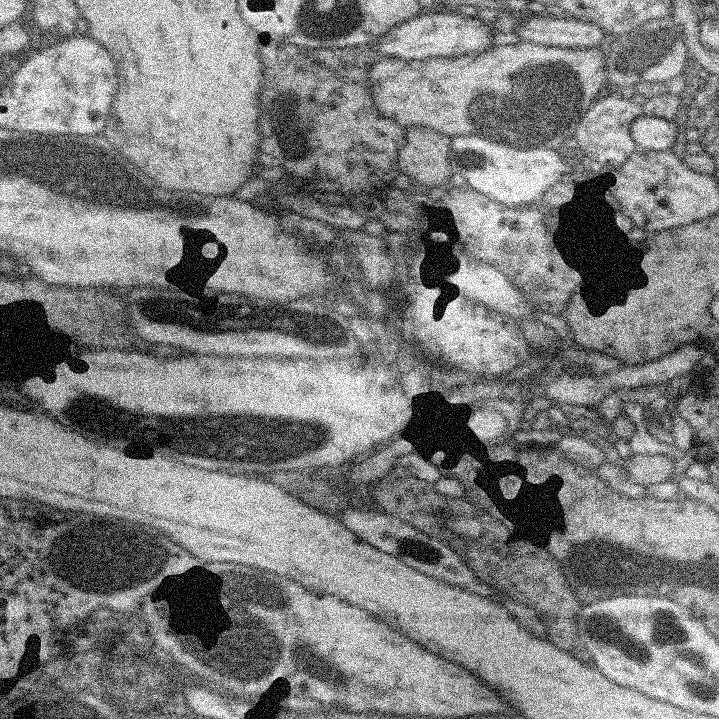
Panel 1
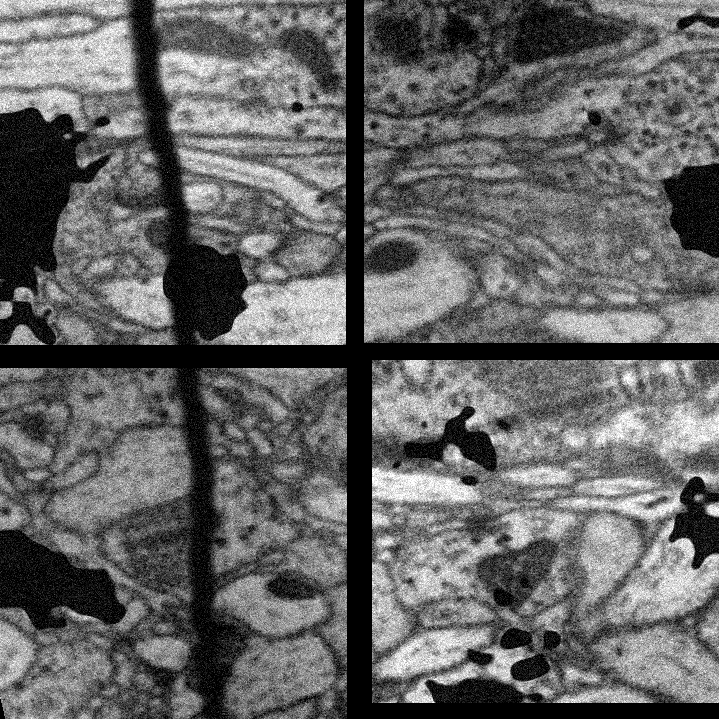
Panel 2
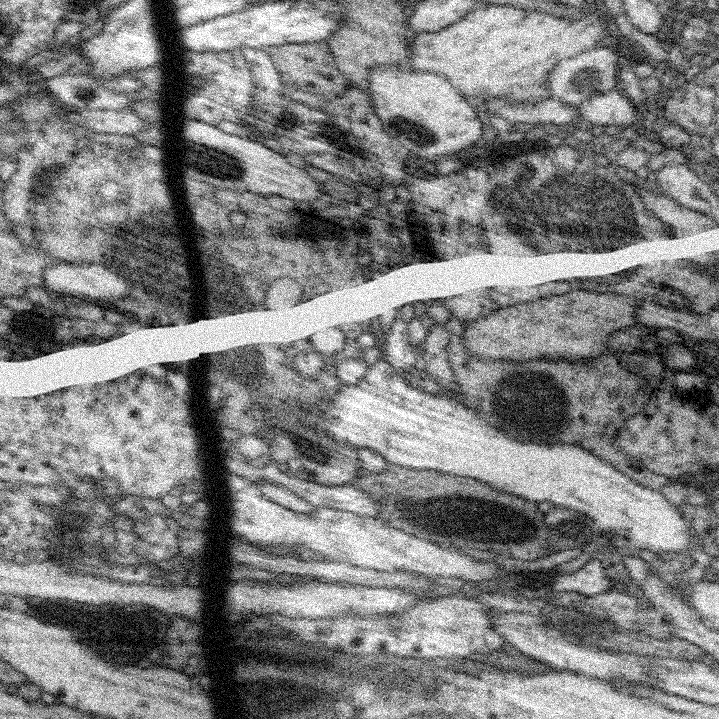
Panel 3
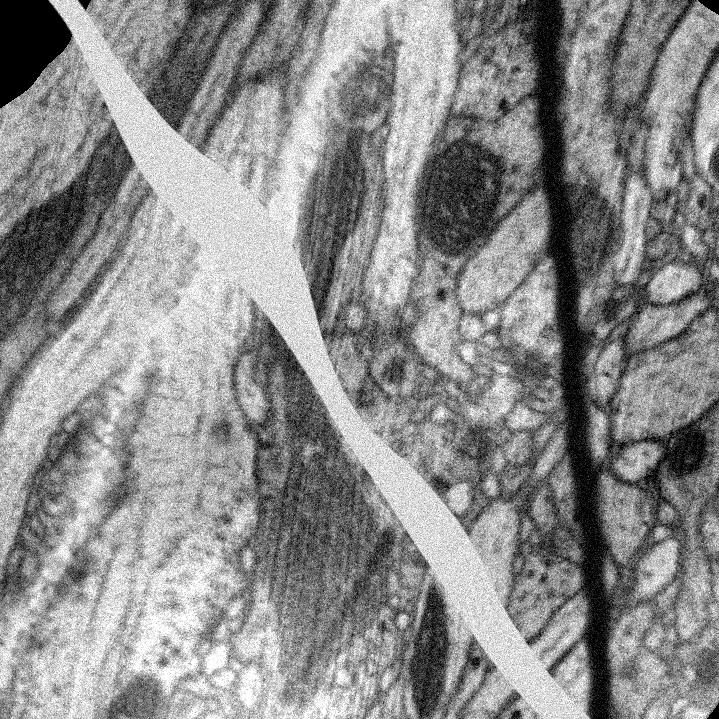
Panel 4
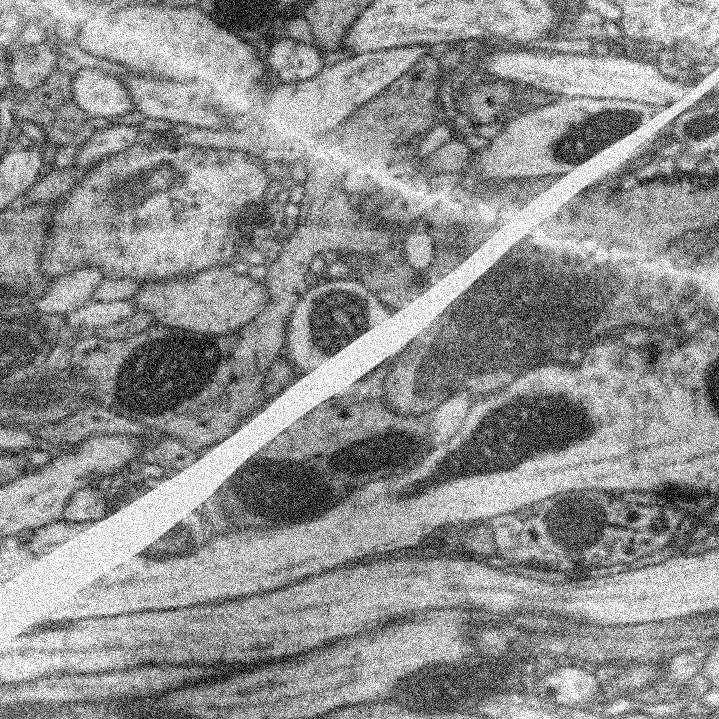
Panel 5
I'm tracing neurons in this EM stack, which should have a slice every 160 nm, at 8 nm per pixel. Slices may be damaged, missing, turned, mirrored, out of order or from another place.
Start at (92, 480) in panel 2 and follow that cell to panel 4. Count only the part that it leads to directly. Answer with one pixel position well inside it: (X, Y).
(495, 270)

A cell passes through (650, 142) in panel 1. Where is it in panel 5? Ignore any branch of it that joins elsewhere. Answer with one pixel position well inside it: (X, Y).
(99, 94)

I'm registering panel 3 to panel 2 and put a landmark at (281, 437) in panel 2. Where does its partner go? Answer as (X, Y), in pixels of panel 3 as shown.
(403, 324)

